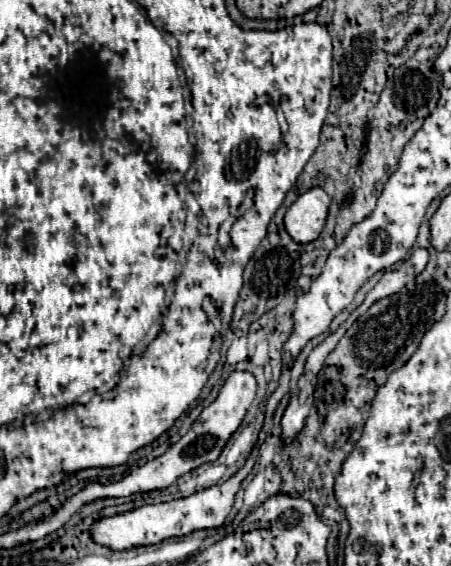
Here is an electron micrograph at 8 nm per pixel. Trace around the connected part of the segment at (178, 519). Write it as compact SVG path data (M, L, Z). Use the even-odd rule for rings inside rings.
M246 460L246 464L226 482L194 492L188 498L178 498L178 500L170 500L162 504L146 504L146 506L140 506L140 508L134 508L134 510L128 510L128 512L110 516L110 518L100 518L90 526L90 538L96 544L102 544L110 550L128 550L132 546L158 544L166 538L184 536L194 530L222 526L234 506L234 496L240 490L242 480L252 472L252 466L254 466L254 460Z

